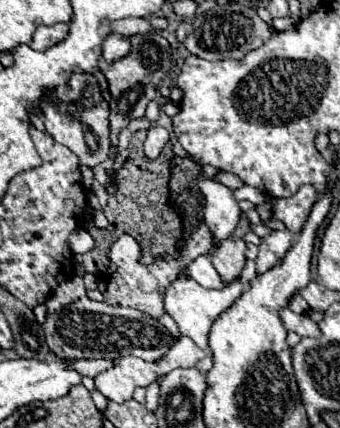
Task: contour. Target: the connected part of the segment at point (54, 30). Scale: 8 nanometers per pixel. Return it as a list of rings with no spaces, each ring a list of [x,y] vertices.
[[[65,23],[39,25],[35,29],[35,35],[33,35],[33,41],[29,43],[29,47],[35,49],[35,51],[43,51],[43,49],[49,49],[51,45],[57,45],[59,41],[63,41],[65,35],[67,35],[67,25]]]

